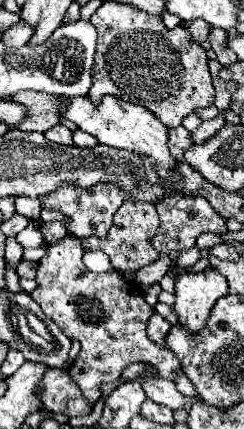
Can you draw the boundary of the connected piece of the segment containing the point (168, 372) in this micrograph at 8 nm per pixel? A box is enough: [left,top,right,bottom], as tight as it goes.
[32,236,200,404]

